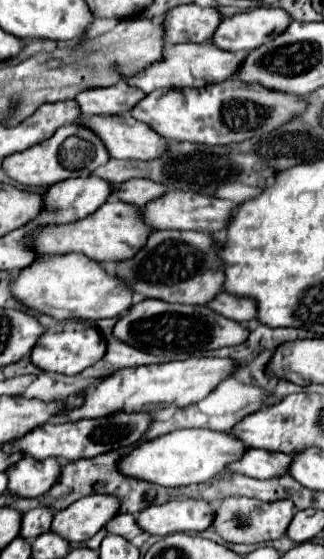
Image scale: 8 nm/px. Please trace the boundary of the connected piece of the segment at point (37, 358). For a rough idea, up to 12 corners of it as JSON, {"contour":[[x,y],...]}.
{"contour":[[92,322],[46,330],[30,352],[44,372],[80,374],[106,352]]}

